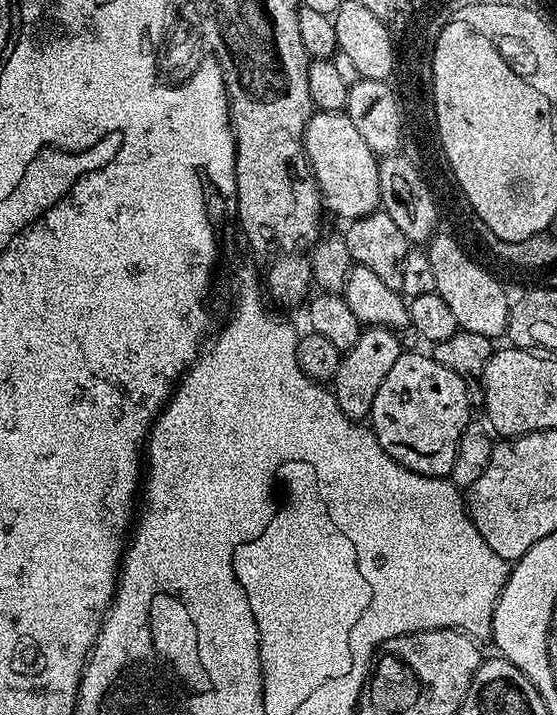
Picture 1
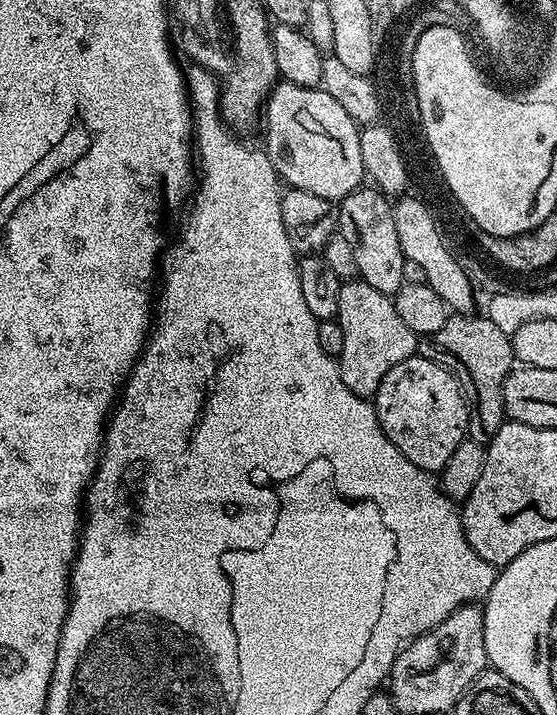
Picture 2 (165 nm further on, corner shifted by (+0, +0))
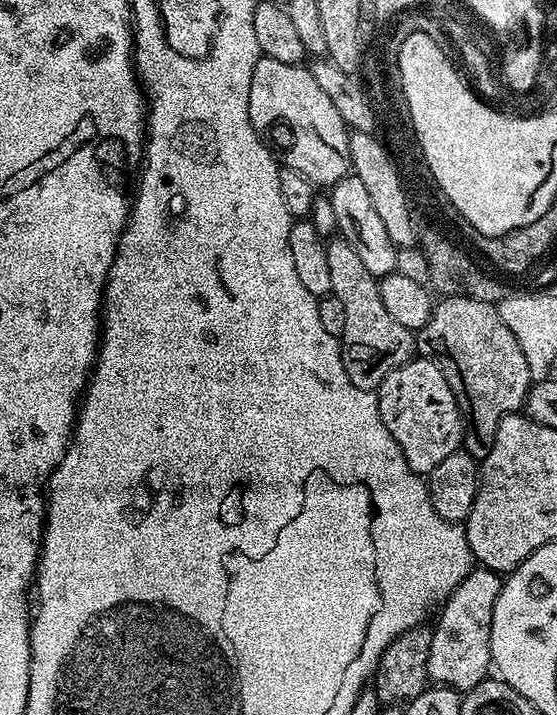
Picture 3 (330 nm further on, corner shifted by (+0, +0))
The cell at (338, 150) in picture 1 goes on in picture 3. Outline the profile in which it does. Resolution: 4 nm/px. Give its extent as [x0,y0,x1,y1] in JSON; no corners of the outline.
[250,55,352,186]

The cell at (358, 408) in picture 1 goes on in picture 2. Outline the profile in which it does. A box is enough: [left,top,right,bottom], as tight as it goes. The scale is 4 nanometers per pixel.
[338,278,418,397]

